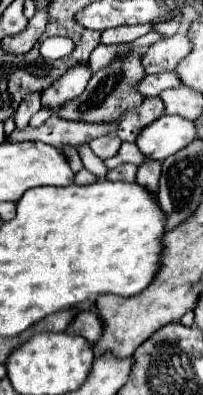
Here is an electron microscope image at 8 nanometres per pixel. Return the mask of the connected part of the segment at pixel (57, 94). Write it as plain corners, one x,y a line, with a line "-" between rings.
89,62
75,64
61,78
57,78
57,82
53,82
53,86
45,88
45,92
41,94
43,106
49,106
51,110
57,110
69,98
77,98
85,90
91,74
93,72
89,68

